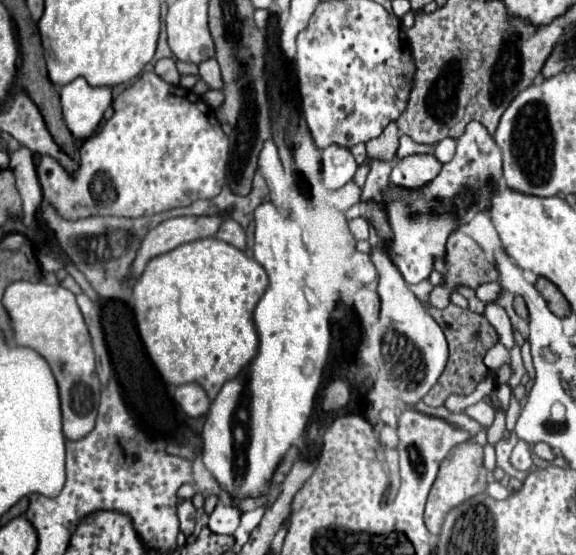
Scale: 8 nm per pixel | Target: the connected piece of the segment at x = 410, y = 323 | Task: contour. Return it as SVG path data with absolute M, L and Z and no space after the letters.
M372 251L372 263L378 271L378 297L380 297L380 317L374 325L374 337L380 339L380 355L388 371L390 383L396 387L396 395L406 405L416 405L430 387L438 381L440 373L448 361L448 343L440 325L426 313L422 301L410 291L408 283L390 261L386 251Z

